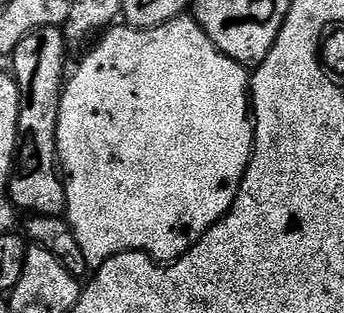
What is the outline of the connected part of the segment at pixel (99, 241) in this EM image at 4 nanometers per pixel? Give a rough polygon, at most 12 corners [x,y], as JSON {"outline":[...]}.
{"outline":[[191,17],[67,76],[89,268],[167,265],[231,211],[250,71]]}

